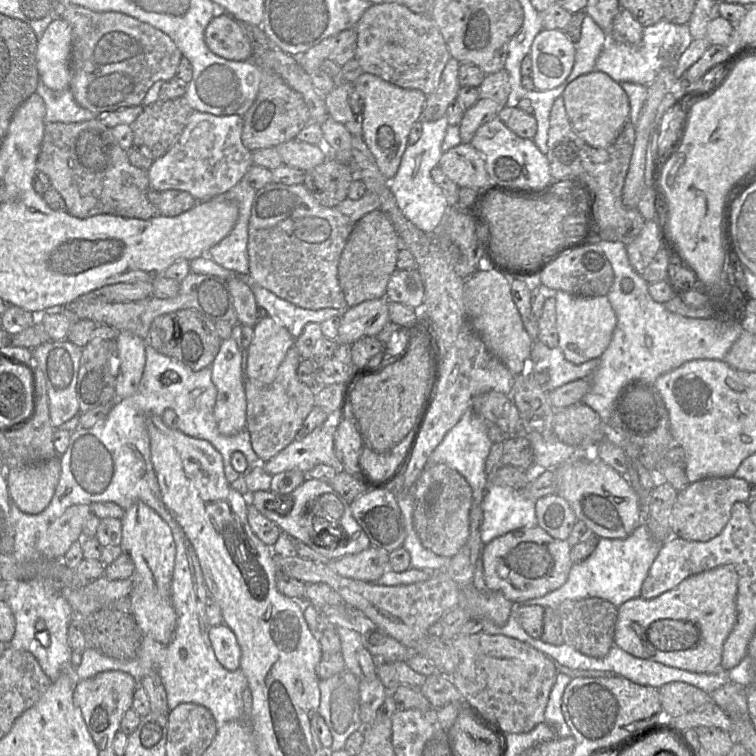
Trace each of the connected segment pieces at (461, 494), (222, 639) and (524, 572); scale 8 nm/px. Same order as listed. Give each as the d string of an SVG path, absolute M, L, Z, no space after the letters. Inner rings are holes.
M445 464L426 466L414 486L413 524L424 548L434 554L454 557L470 534L473 491L466 479Z
M224 623L211 626L209 640L219 663L229 671L240 667L241 649L233 631Z
M538 525L520 528L494 538L482 549L484 580L492 592L499 592L512 603L540 598L558 589L567 580L573 562L567 540L550 536Z

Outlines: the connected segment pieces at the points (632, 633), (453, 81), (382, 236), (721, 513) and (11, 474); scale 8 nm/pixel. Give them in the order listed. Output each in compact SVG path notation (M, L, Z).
M722 565L690 576L674 589L653 599L639 597L624 602L617 608L614 645L635 657L691 672L723 671L721 665L723 645L737 621L738 580L739 577L733 565Z
M451 57L441 75L437 89L427 95L422 113L417 121L432 122L445 116L448 106L457 98L461 88L458 81L458 69L460 62Z
M378 209L364 215L349 235L338 263L338 280L348 307L385 298L387 283L397 269L401 241L386 214Z
M731 477L705 478L690 483L678 493L670 516L670 528L673 537L687 541L707 542L724 529L731 517L736 502L749 503L750 484L744 479Z
M59 456L6 471L11 501L27 514L39 514L50 503L60 477Z

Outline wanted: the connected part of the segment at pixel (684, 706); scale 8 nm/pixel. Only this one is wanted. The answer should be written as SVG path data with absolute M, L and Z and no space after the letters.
M669 682L659 688L659 695L665 716L671 718L712 701L709 693L685 682Z

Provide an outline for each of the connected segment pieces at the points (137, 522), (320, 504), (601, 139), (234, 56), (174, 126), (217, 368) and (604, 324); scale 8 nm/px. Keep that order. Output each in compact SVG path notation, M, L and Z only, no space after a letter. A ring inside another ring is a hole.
M141 501L125 510L121 524L120 547L135 566L132 589L128 595L131 614L143 635L161 644L168 644L173 638L177 623L172 605L175 543L171 529L157 512Z
M307 478L293 491L278 494L270 491L256 491L250 494L248 501L267 519L278 525L282 532L292 539L299 540L322 555L327 561L332 561L346 555L357 554L370 547L370 541L361 527L355 521L349 502L345 501L330 484ZM312 514L324 516L331 524L322 533L318 522L313 521Z
M594 70L570 82L561 97L568 120L575 131L588 145L607 148L621 133L629 118L630 104L626 92L620 84L606 73Z
M219 11L204 32L208 48L216 55L236 61L251 60L253 49L241 22L230 14Z
M184 96L144 106L130 125L133 145L146 146L152 160L161 158L179 138L193 112Z
M233 338L222 340L219 352L211 365L211 380L217 389L214 417L220 434L234 435L246 429L246 396L244 375L241 373L242 354Z
M557 291L555 299L558 347L565 359L578 365L600 358L611 342L617 323L616 314L607 296L581 297Z

